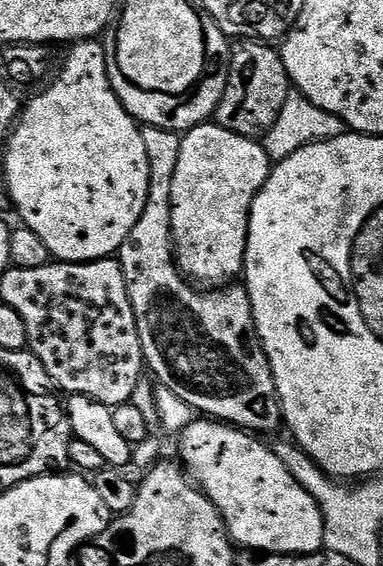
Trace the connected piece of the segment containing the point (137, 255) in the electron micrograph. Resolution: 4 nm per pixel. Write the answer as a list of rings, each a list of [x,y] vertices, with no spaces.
[[[143,126],[140,130],[146,146],[146,159],[150,163],[150,187],[146,195],[146,207],[134,231],[126,235],[118,254],[120,270],[126,279],[126,291],[130,295],[130,307],[134,307],[134,319],[138,323],[138,339],[142,339],[142,351],[147,372],[159,384],[165,385],[178,399],[182,399],[197,414],[208,419],[235,425],[237,429],[256,435],[272,433],[284,425],[280,410],[280,396],[266,359],[266,351],[256,334],[250,295],[243,284],[233,283],[205,291],[181,273],[176,266],[172,244],[172,200],[170,191],[174,183],[174,171],[178,167],[178,154],[182,151],[181,134],[166,131],[162,127]]]

